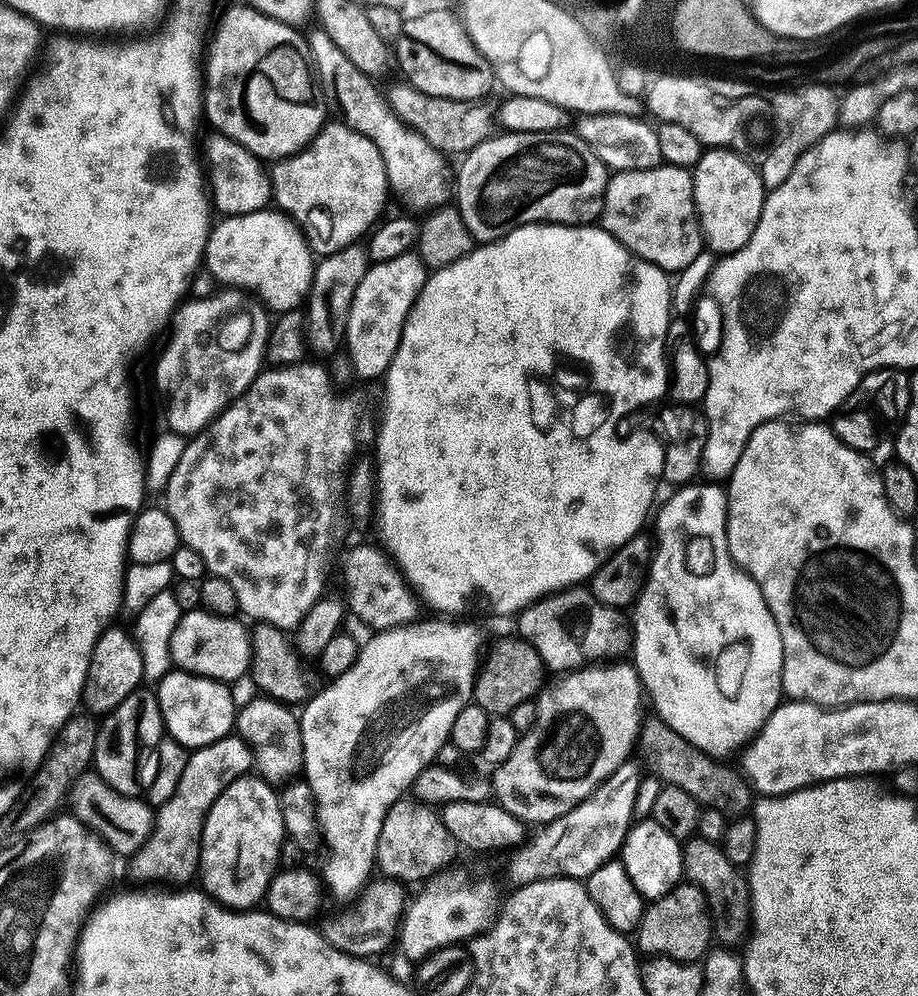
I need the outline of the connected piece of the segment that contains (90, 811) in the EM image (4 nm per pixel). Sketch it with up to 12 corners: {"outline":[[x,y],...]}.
{"outline":[[92,770],[70,793],[70,812],[117,857],[148,841],[154,808]]}

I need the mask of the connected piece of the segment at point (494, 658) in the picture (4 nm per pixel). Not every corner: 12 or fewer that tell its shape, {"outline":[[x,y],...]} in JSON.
{"outline":[[519,635],[483,653],[472,700],[489,716],[539,697],[546,669]]}

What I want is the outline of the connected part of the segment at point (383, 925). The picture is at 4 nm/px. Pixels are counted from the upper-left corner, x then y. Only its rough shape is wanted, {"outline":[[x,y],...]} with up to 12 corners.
{"outline":[[372,878],[346,918],[322,928],[338,950],[376,958],[398,936],[405,885]]}

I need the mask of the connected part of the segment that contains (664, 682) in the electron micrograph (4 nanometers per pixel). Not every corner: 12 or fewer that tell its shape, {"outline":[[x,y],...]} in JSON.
{"outline":[[728,493],[654,512],[630,660],[728,758],[782,702],[782,638],[728,549]]}

